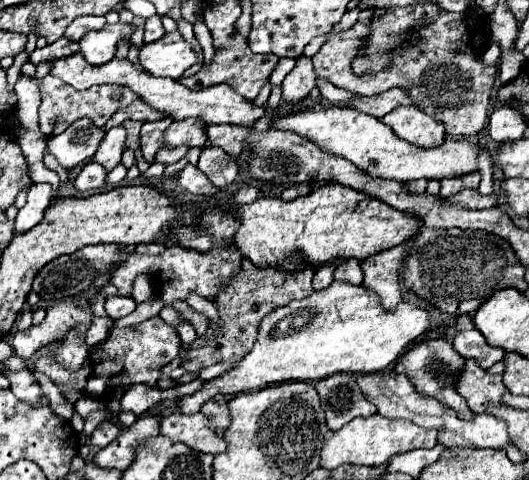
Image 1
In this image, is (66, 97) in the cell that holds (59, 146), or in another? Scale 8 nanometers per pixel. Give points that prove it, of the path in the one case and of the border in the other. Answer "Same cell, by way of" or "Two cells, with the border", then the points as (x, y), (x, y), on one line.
Two cells, with the border (48, 137), (55, 137), (59, 134), (62, 134), (73, 122), (76, 122), (79, 118), (84, 117), (90, 118), (97, 126), (104, 127)

